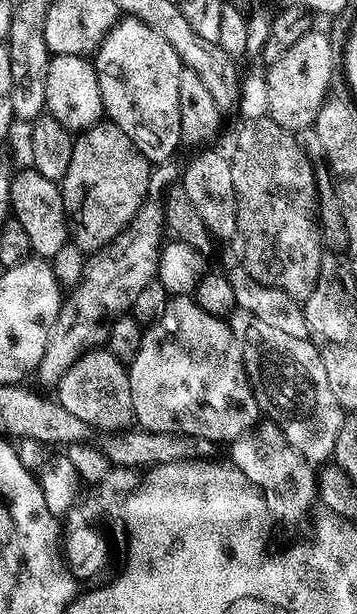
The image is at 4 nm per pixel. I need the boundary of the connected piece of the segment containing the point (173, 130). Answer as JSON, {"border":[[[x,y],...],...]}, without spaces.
{"border":[[[124,16],[99,44],[93,57],[106,120],[116,125],[146,161],[167,163],[181,145],[177,83],[184,69],[177,51],[141,19]]]}

